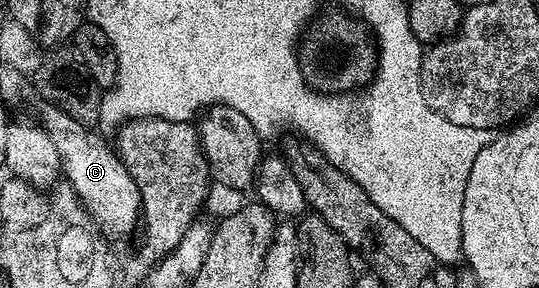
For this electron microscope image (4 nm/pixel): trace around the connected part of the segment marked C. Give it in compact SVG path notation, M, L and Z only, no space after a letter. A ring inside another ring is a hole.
M50 103L40 104L38 124L53 141L57 149L62 176L71 184L70 192L78 197L79 204L87 210L92 222L108 238L127 237L136 232L141 221L141 195L133 175L123 166L118 152L99 131L90 133L84 122L73 119L64 109Z

